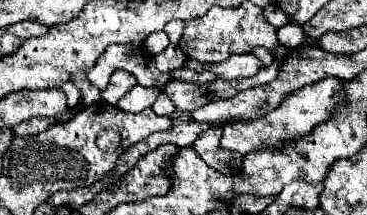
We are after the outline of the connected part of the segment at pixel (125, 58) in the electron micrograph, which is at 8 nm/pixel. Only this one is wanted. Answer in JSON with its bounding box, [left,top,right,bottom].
[89,42,213,90]

